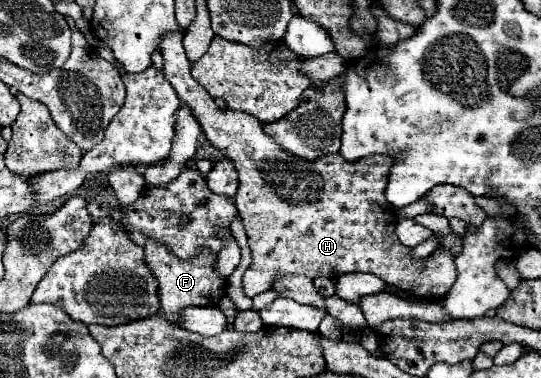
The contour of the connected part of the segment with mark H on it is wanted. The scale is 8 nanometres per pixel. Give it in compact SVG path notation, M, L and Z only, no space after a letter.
M166 32L160 38L160 52L164 58L164 76L178 92L180 100L190 104L192 112L196 114L196 120L200 122L202 132L216 144L232 162L236 162L236 170L240 172L240 188L236 194L236 208L242 216L246 234L248 234L248 246L252 250L252 264L244 272L242 288L248 298L270 290L272 278L278 274L302 274L308 278L326 276L336 280L342 274L348 272L370 272L378 278L382 278L386 284L398 286L402 290L408 290L416 296L428 298L428 300L442 300L452 284L456 282L458 270L454 266L454 254L446 250L436 250L426 258L414 258L412 250L404 246L396 236L396 212L394 206L388 204L384 190L386 182L392 170L394 160L386 154L374 154L366 156L364 160L348 162L340 154L326 154L318 160L300 160L296 156L290 156L288 152L280 150L270 136L264 134L262 124L244 112L234 110L220 110L216 108L214 100L196 84L196 80L190 74L190 60L186 58L184 46L182 46L184 34L178 32Z

